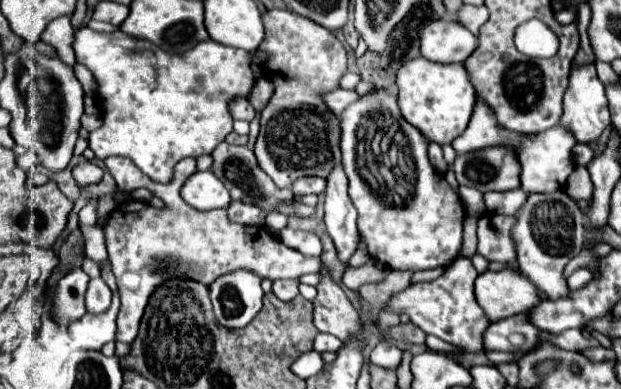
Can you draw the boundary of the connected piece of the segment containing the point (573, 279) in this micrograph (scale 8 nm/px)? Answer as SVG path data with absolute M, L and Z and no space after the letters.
M580 267L578 271L574 271L574 273L568 277L568 287L570 287L570 289L578 289L578 287L586 285L590 279L592 279L592 271L586 269L586 267Z

